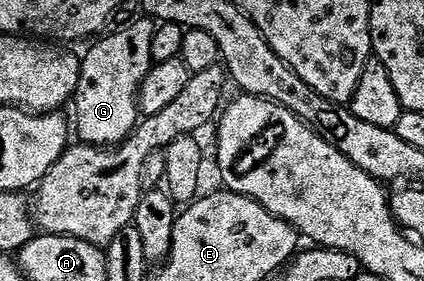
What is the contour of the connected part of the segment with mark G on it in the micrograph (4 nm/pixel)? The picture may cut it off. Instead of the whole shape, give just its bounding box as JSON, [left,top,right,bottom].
[74,21,154,148]

